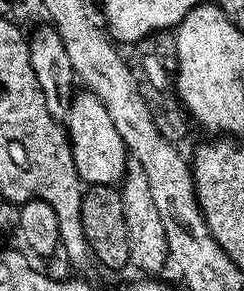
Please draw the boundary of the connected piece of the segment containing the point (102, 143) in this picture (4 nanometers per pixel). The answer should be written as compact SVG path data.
M85 89L79 90L68 109L64 130L70 136L72 161L76 161L76 173L81 177L83 184L95 187L121 184L122 174L126 172L128 152L120 133L116 133L116 125L112 125L112 117L108 117L108 109L104 109L100 97Z

